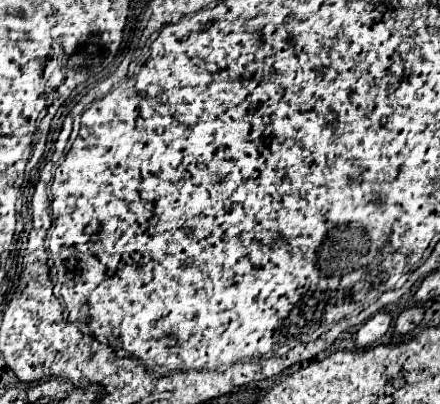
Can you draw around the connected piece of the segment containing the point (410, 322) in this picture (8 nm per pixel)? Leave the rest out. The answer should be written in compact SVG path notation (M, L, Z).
M413 307L413 309L405 309L399 317L397 317L397 321L395 321L395 335L399 335L399 337L403 337L403 335L407 335L407 333L411 333L411 331L415 331L417 329L417 325L423 321L423 309L421 307Z

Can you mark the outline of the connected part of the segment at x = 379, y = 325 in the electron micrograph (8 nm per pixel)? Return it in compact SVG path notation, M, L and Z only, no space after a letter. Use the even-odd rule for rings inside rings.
M377 313L367 323L361 325L361 329L355 335L355 345L359 349L373 345L375 341L379 341L387 333L389 327L391 327L391 315L389 313Z

